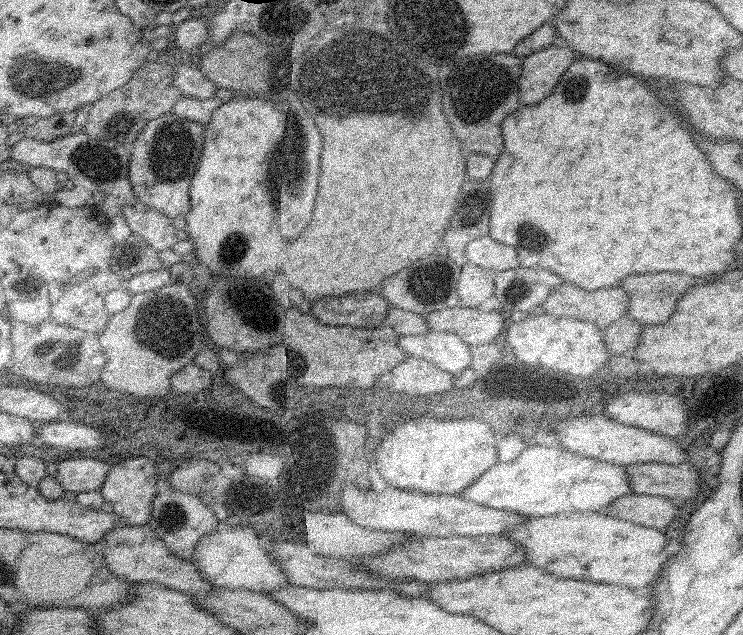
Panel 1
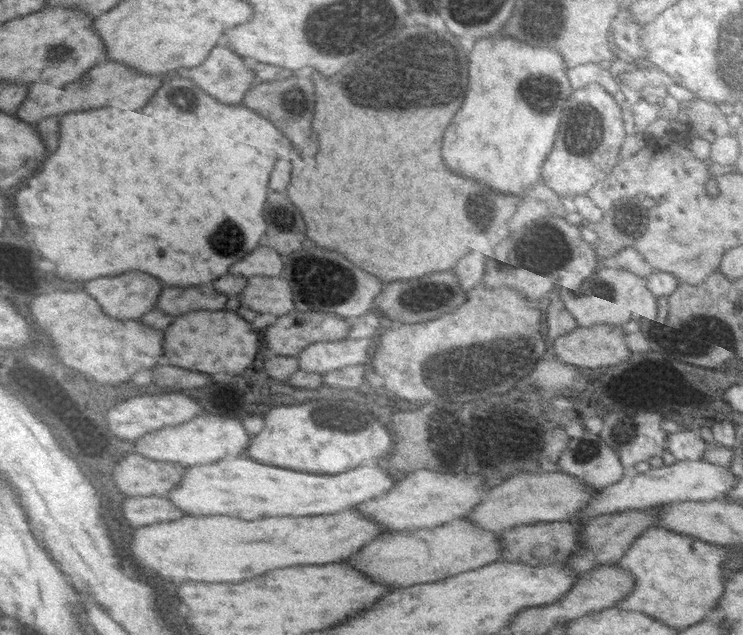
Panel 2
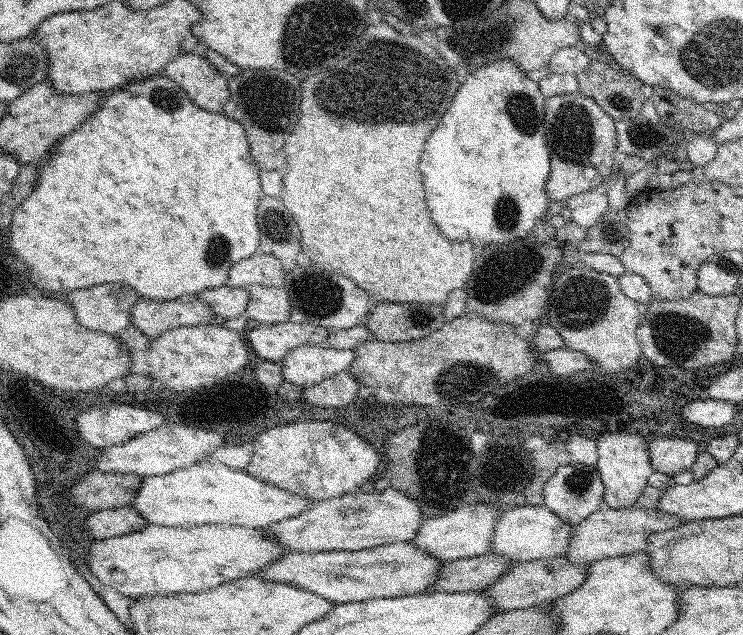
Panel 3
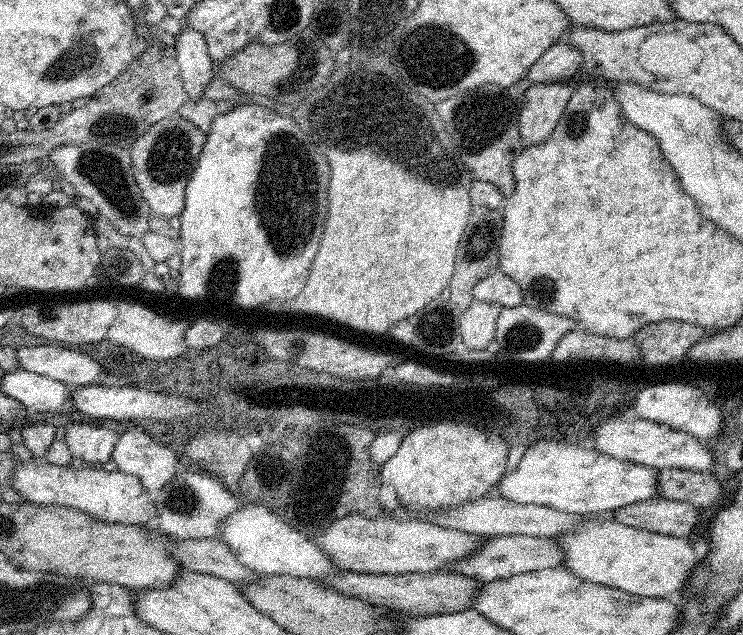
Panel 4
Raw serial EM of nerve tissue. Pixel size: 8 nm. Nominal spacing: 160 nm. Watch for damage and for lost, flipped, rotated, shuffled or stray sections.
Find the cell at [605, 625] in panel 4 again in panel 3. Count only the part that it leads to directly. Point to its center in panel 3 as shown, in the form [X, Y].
[187, 629]

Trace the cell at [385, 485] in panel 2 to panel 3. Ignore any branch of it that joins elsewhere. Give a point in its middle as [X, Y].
[210, 493]

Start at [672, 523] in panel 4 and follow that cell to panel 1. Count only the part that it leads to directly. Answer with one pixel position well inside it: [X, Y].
[655, 512]

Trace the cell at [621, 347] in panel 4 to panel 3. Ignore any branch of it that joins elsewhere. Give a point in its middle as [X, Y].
[151, 317]

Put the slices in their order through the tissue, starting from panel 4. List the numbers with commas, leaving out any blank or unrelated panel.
4, 1, 3, 2

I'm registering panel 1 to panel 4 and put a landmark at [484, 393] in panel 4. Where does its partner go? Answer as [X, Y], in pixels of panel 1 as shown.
[480, 402]

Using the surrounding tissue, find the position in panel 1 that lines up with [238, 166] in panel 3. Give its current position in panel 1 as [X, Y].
[503, 149]

